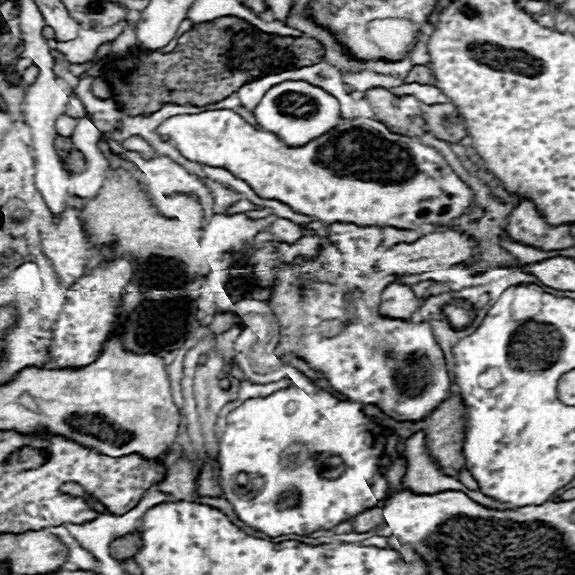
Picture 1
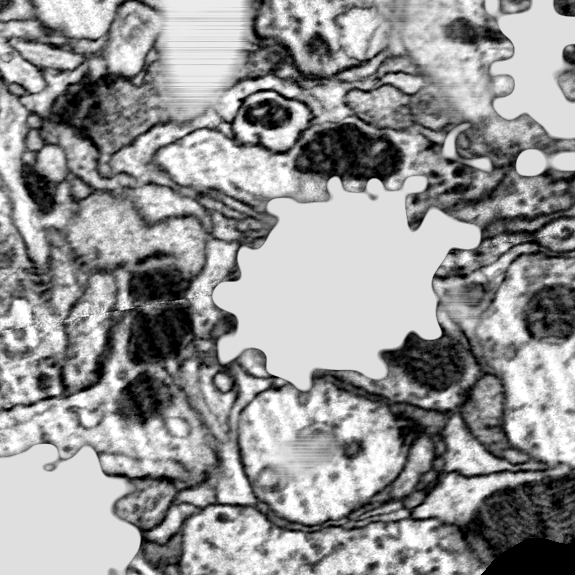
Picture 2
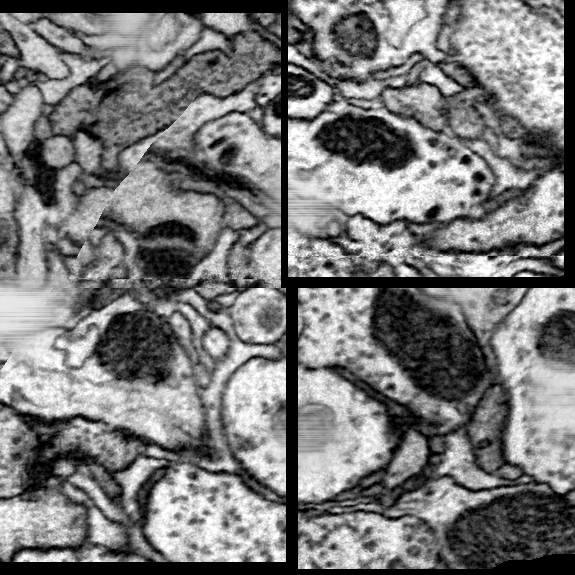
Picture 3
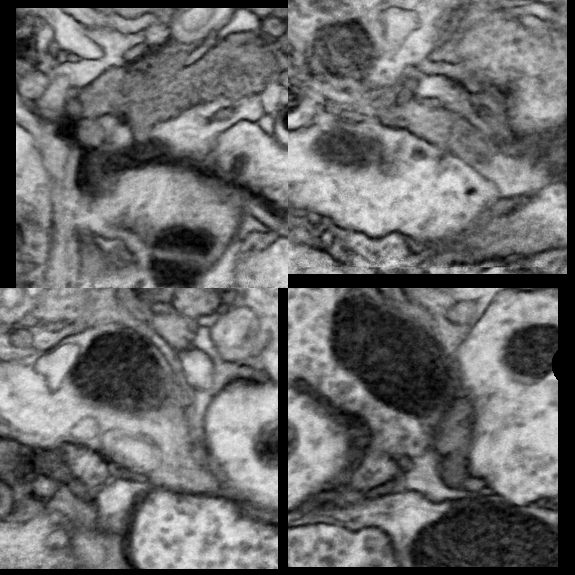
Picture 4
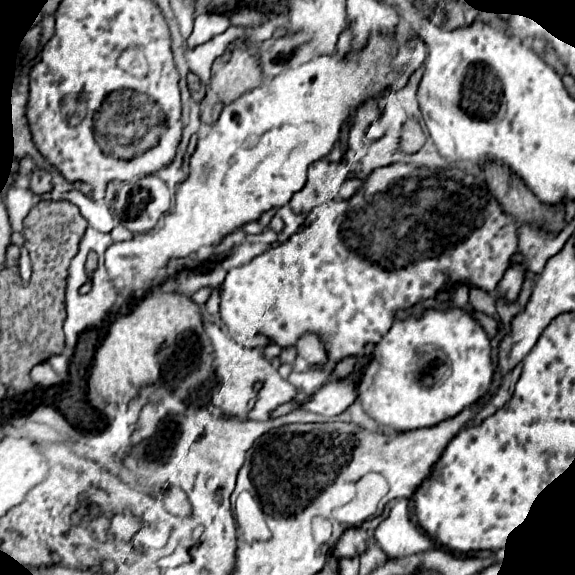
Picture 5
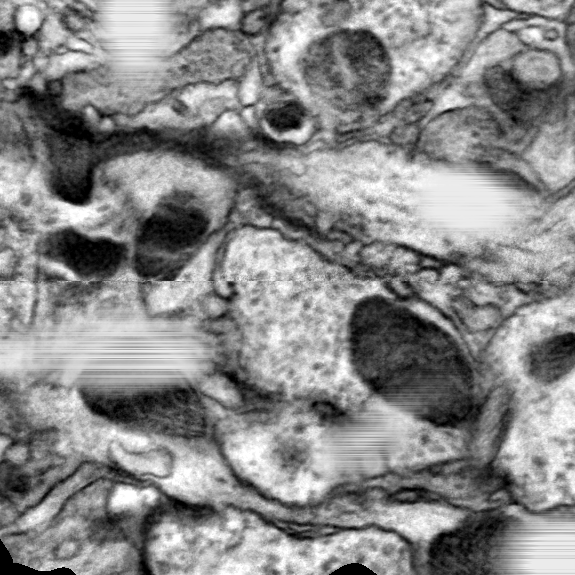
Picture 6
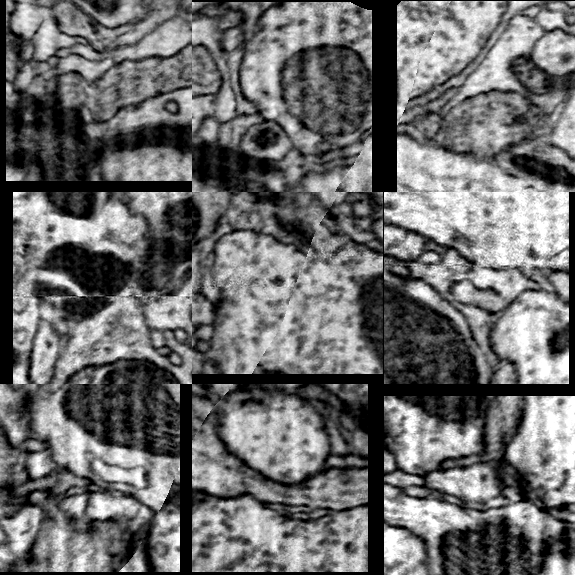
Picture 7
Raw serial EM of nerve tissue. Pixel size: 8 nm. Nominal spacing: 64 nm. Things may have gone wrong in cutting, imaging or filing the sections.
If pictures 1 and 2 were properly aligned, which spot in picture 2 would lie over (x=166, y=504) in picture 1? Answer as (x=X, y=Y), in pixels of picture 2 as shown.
(x=196, y=512)

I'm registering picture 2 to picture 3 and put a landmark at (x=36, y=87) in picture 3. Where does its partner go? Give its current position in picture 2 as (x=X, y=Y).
(x=17, y=104)

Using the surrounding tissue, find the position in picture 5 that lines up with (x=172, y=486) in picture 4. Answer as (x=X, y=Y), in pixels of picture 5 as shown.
(x=413, y=481)

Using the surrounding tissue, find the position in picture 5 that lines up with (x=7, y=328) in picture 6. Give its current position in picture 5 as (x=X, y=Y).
(x=183, y=551)

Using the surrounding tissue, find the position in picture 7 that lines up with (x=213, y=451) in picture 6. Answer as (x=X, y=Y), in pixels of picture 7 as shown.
(x=206, y=432)

